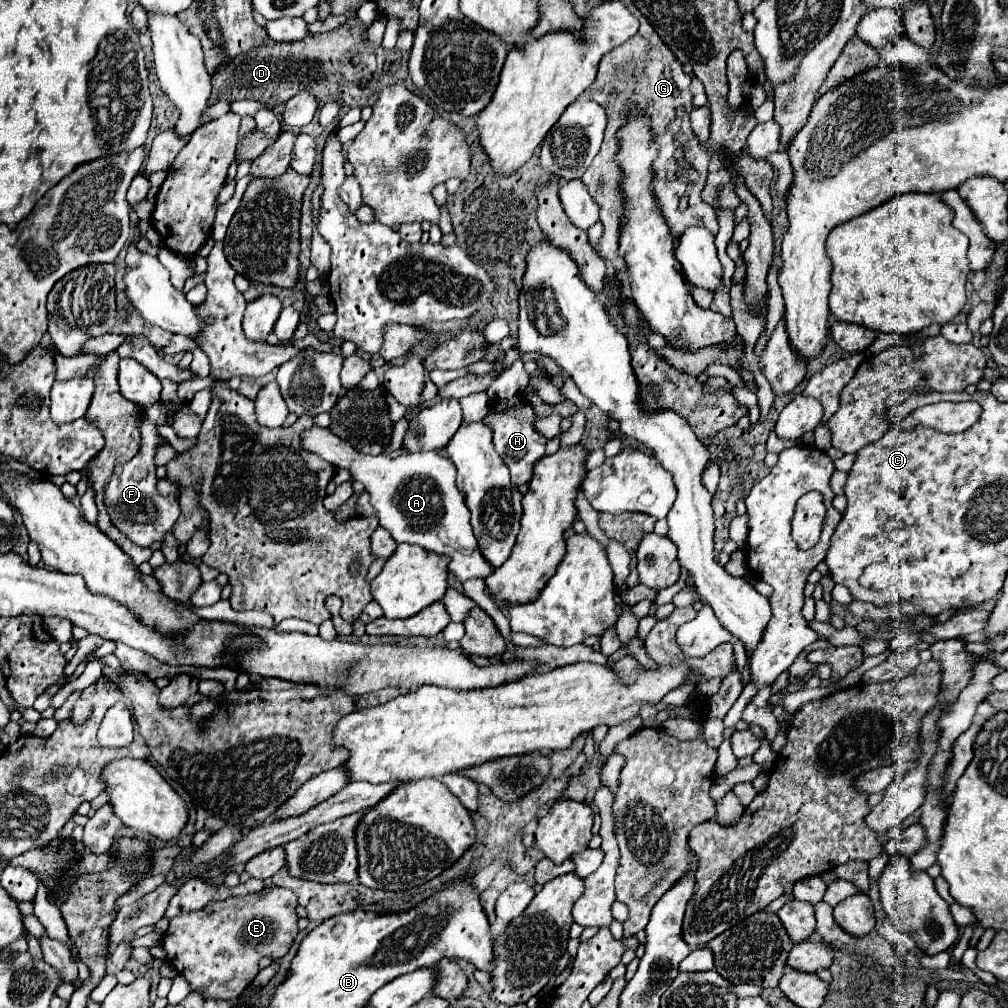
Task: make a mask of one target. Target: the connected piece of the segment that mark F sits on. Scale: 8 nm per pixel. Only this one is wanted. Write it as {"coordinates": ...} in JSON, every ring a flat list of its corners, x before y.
{"coordinates":[[147,417,139,421,141,431,141,451,127,463,117,465,113,471,113,477,109,481,109,487,105,489,105,501,111,513,113,525,129,537,139,547,151,547,157,541,163,541,165,535,171,531,173,523,179,517,179,501,171,497,161,497,157,493,157,477,155,477,155,447,161,441,155,423,149,423]]}

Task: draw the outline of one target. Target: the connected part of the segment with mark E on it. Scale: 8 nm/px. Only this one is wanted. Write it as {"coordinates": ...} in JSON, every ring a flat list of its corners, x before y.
{"coordinates":[[273,887,271,893,249,893,243,897,229,897,225,901,213,901,201,911,189,911,173,917,169,921,169,929,163,937,163,947,167,953,167,963,171,963,177,973,181,973,189,985,191,991,205,991,205,995,213,995,213,999,237,999,241,991,255,979,259,973,259,959,269,955,273,959,279,959,287,955,295,935,297,935,297,895,289,889]]}

